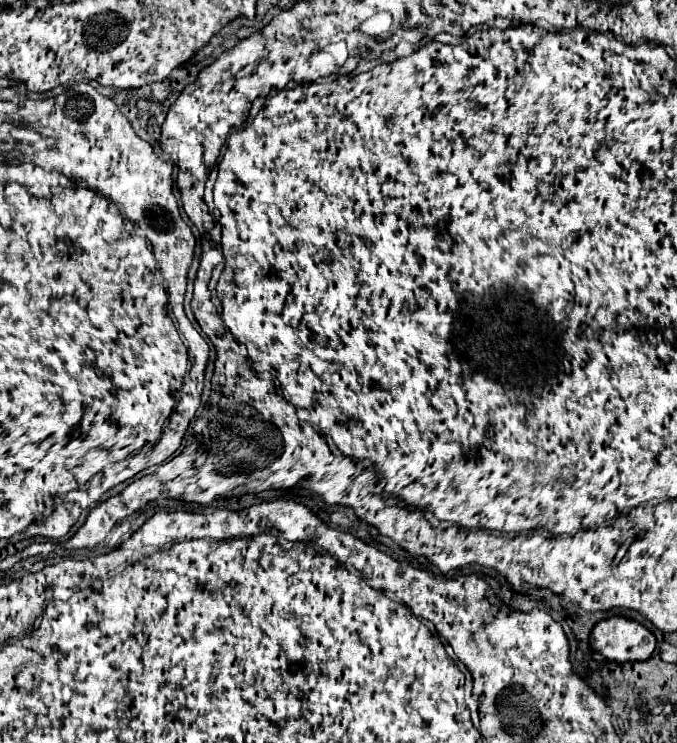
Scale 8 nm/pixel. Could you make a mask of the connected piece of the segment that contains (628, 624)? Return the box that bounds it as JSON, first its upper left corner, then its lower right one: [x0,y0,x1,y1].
[590,617,656,663]

